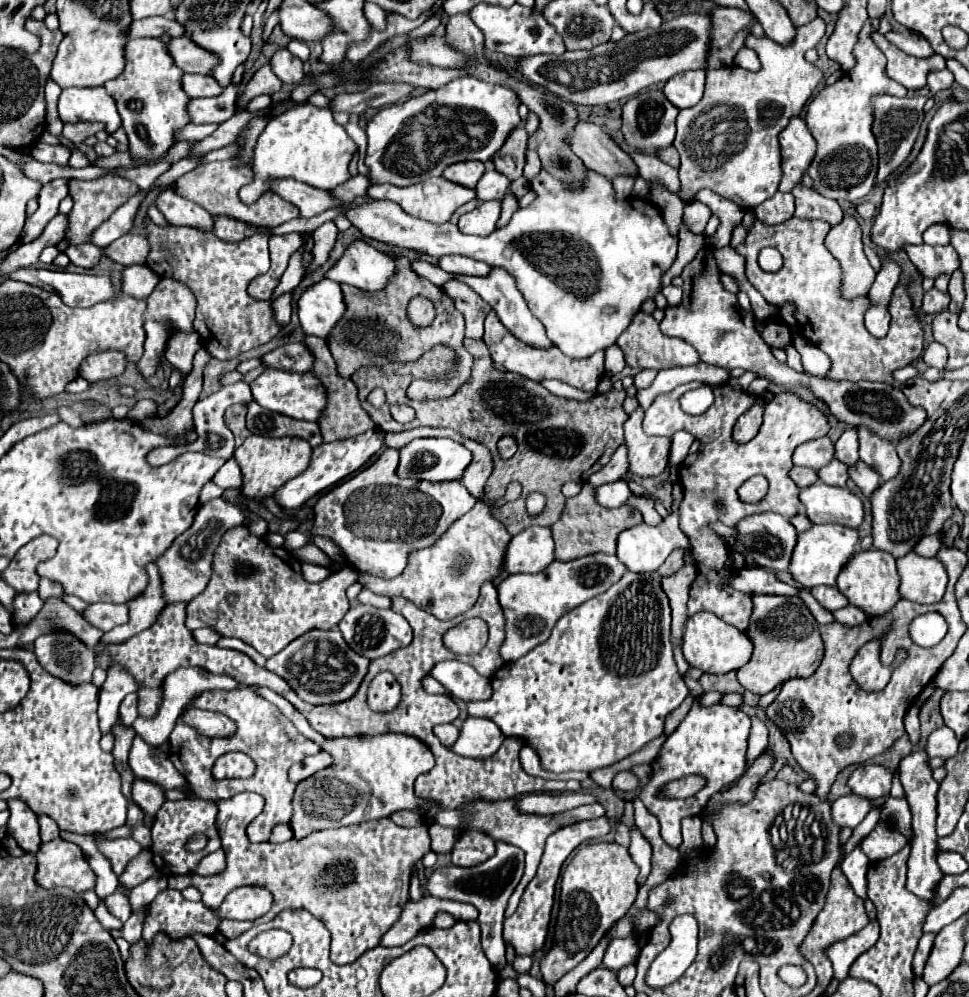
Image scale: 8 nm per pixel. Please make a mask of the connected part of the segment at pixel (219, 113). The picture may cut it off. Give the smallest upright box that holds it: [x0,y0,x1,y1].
[190,85,238,123]

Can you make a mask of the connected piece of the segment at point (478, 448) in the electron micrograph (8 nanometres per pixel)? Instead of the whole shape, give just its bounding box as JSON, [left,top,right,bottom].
[462,437,492,501]

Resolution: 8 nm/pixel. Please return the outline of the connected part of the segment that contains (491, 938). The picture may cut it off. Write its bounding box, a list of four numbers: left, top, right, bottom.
[422,841,524,971]

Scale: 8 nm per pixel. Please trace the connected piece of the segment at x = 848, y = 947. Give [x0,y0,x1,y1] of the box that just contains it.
[828,901,880,981]

